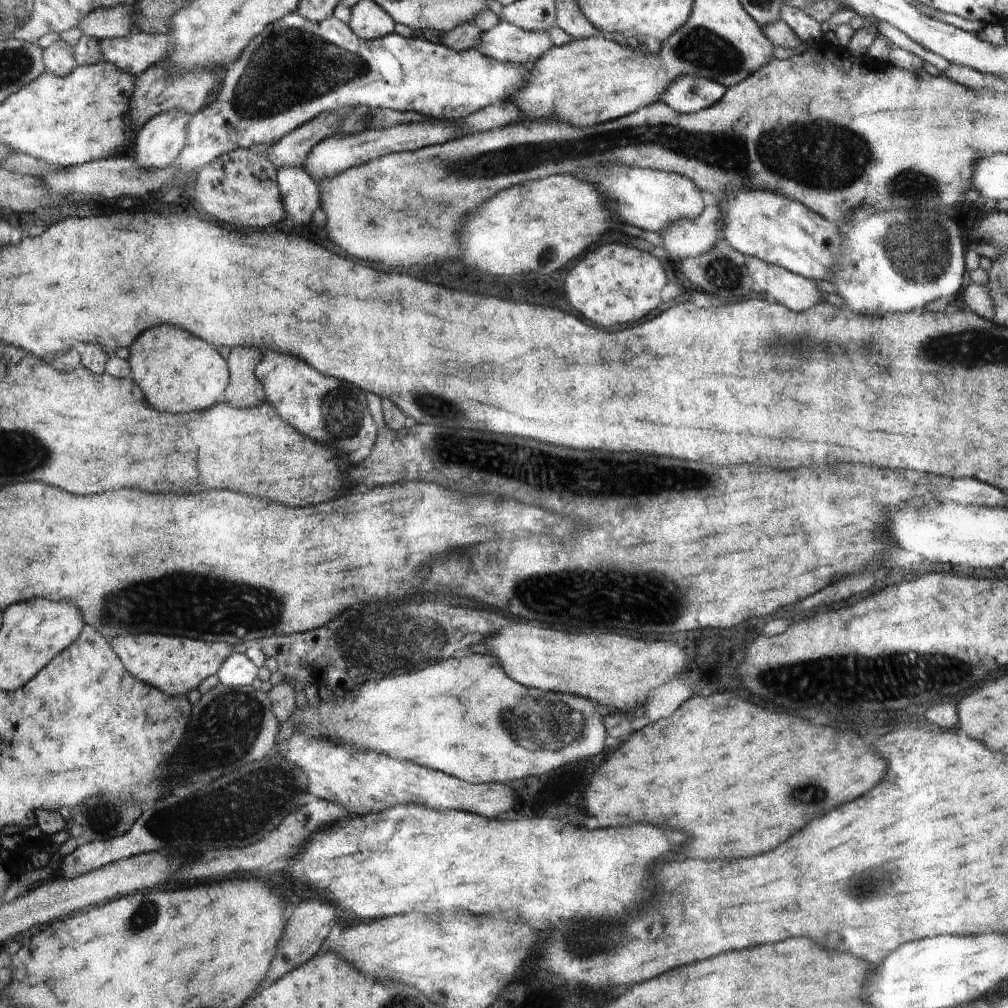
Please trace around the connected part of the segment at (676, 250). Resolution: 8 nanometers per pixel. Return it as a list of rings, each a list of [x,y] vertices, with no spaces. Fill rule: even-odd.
[[[708,205],[698,219],[678,220],[663,232],[664,248],[675,260],[706,254],[724,238],[724,212],[719,205]]]

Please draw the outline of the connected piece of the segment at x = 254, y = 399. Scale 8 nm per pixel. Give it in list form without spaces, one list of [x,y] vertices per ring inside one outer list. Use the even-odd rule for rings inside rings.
[[[234,348],[230,356],[232,364],[232,388],[228,388],[228,402],[238,408],[254,408],[264,402],[263,386],[255,375],[255,368],[262,362],[262,352],[256,348]]]

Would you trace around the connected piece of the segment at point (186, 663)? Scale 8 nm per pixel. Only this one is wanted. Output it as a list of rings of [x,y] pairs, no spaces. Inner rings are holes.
[[[130,634],[115,638],[111,643],[134,676],[148,684],[152,684],[152,686],[159,688],[170,696],[184,696],[198,690],[204,684],[206,678],[219,674],[224,663],[235,654],[234,645],[226,642],[208,642],[206,640],[166,634]]]

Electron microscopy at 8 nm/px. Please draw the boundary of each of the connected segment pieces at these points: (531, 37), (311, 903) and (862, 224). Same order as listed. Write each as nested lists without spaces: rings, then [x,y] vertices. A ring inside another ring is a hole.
[[[501,20],[492,30],[482,31],[474,49],[494,60],[531,65],[542,58],[552,45],[548,32],[522,30]]]
[[[308,900],[294,908],[290,920],[288,920],[288,936],[284,936],[284,952],[276,956],[276,964],[272,964],[272,972],[268,972],[268,980],[264,980],[264,988],[268,988],[272,982],[294,970],[296,966],[308,962],[322,946],[330,932],[330,924],[336,920],[336,910],[332,904],[320,902],[320,900]]]
[[[874,206],[856,208],[842,224],[840,236],[843,237],[843,251],[840,252],[840,268],[836,264],[836,280],[832,280],[836,294],[844,300],[852,312],[860,312],[866,316],[884,316],[884,314],[900,314],[910,310],[922,310],[924,304],[950,298],[962,288],[964,276],[964,244],[960,226],[948,216],[940,212],[924,212],[924,210],[888,210],[878,212]]]

